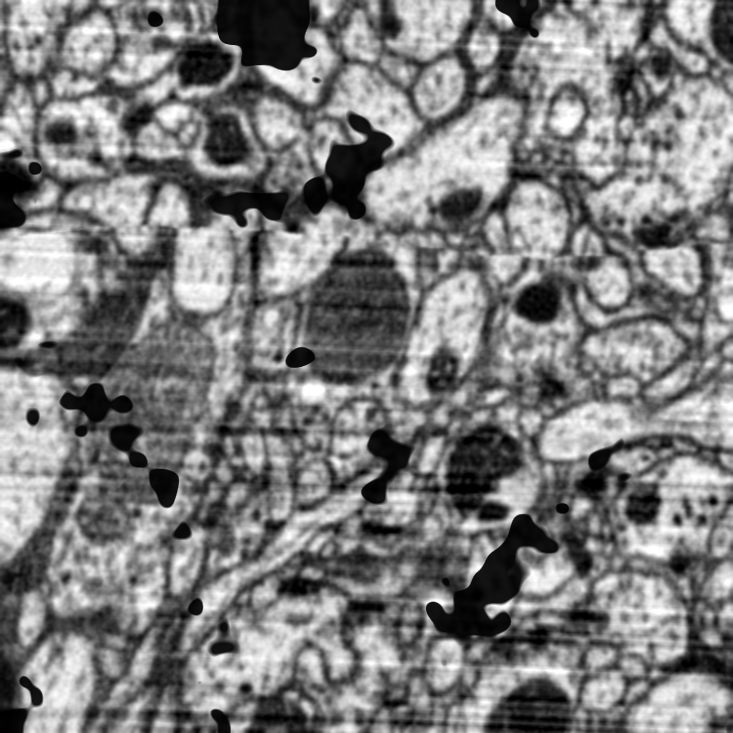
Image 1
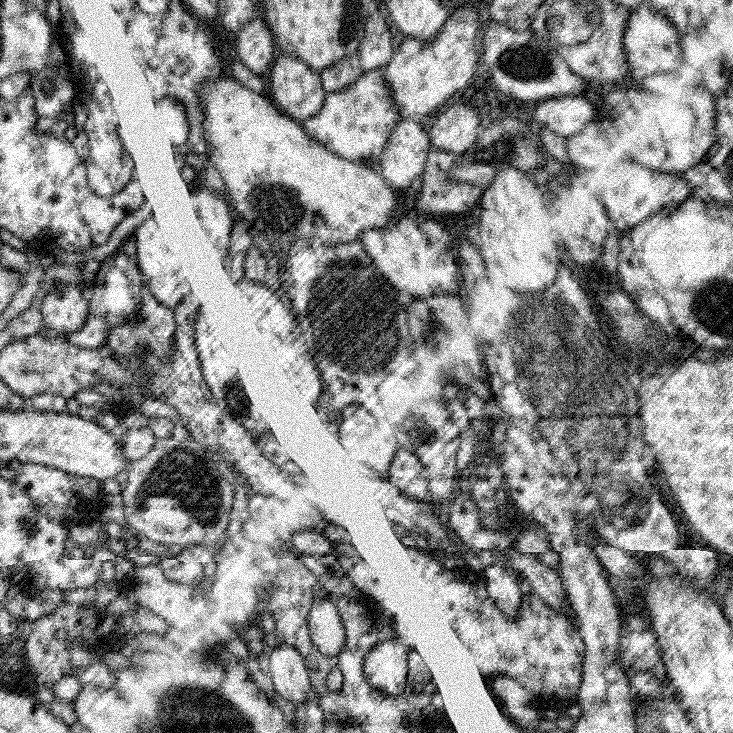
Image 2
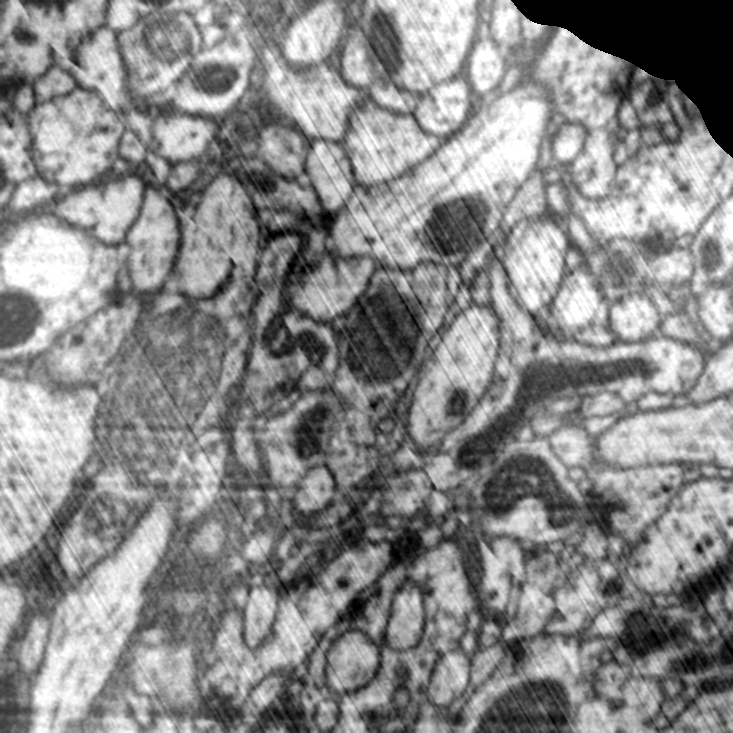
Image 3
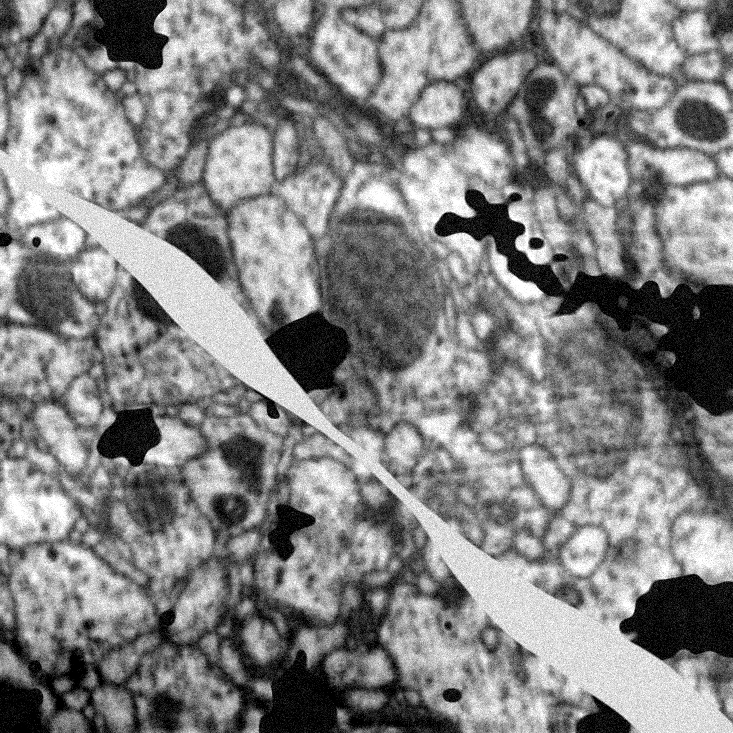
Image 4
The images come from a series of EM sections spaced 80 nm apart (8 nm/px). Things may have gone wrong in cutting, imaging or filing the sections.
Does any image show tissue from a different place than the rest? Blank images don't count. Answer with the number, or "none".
none

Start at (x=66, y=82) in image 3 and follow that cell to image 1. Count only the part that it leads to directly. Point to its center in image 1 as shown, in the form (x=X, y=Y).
(x=67, y=85)

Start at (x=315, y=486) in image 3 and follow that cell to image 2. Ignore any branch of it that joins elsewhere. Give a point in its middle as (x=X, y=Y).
(x=408, y=474)

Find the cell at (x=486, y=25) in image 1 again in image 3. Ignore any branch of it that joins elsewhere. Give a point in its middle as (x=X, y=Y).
(x=485, y=68)

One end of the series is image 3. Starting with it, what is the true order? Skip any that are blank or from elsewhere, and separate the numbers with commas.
3, 2, 1, 4

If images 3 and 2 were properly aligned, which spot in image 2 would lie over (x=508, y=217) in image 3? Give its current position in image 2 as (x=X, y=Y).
(x=224, y=203)

